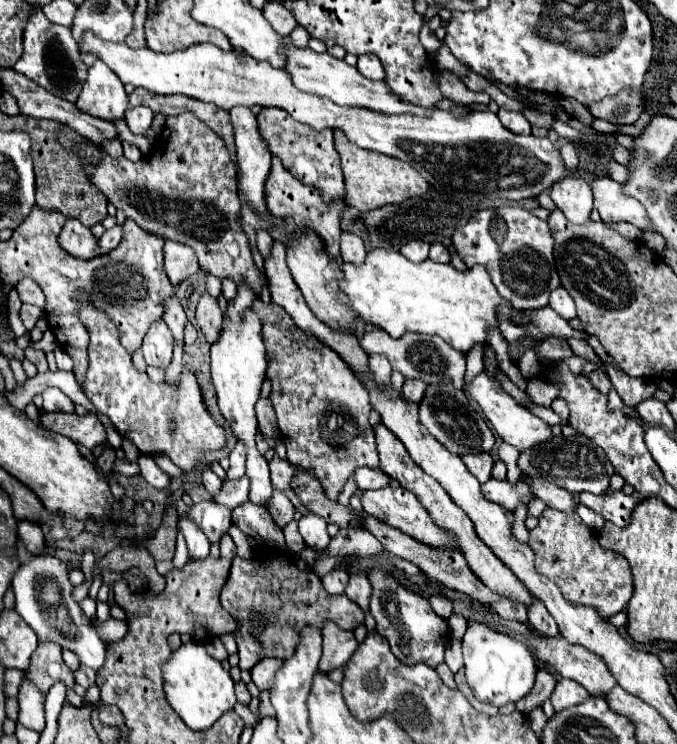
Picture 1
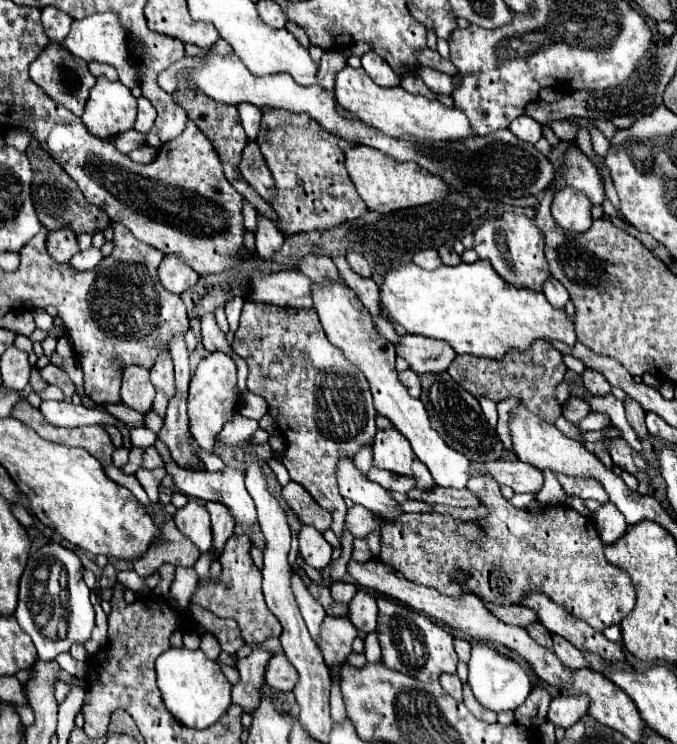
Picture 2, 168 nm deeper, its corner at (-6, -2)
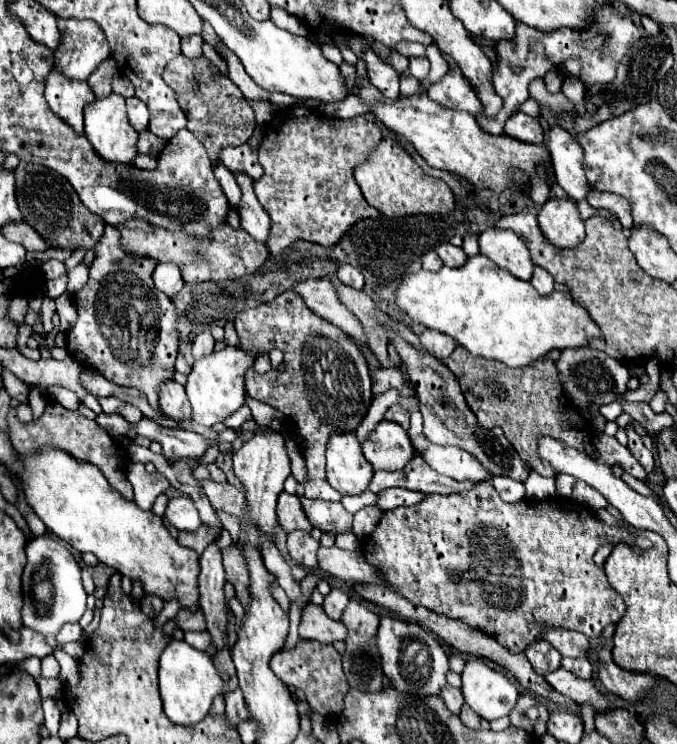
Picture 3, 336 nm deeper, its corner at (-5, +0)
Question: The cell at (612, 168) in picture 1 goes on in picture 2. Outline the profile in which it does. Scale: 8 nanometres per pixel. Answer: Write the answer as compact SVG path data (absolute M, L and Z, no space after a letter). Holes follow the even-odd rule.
M590 130L590 136L592 136L594 152L596 152L600 158L606 158L606 154L608 154L608 150L610 150L610 142L608 142L598 130Z

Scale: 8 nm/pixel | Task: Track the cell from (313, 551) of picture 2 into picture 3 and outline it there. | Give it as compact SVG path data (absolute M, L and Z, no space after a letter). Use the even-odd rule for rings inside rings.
M295 530L287 536L289 556L305 568L315 568L317 566L317 548L319 548L319 542L315 542L311 538L311 534L307 534L307 532Z

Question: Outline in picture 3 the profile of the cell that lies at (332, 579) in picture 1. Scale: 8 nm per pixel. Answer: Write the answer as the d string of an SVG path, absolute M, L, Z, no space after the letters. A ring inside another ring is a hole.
M333 588L333 590L331 590L331 594L329 594L329 596L325 596L323 610L325 610L325 614L329 614L329 618L339 620L339 618L341 618L341 614L343 614L343 610L345 610L345 606L347 606L347 602L349 602L349 596L347 596L345 592L341 592L341 590Z

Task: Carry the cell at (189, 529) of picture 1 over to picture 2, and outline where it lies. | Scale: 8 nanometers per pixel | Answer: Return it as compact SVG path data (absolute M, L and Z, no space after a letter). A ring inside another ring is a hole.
M190 500L184 508L180 508L174 514L174 522L178 530L194 544L200 552L208 552L212 548L212 526L210 526L210 514L208 510L196 502Z

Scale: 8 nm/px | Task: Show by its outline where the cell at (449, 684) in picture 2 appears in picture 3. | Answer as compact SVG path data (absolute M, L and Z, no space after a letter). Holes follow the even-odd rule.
M445 686L445 690L441 690L441 698L445 700L447 708L451 714L459 714L461 706L463 706L463 694L459 688L453 688L453 686Z

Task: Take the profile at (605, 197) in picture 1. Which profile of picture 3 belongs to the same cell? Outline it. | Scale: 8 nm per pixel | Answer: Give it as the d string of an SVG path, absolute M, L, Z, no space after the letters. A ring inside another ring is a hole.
M555 124L553 128L549 128L549 136L547 136L547 150L549 148L551 148L551 160L559 186L573 200L587 198L589 182L583 174L583 166L581 166L583 150L577 146L577 142L573 142L573 138L561 126Z

